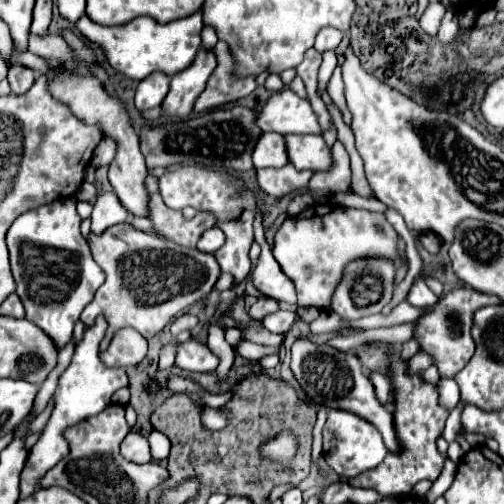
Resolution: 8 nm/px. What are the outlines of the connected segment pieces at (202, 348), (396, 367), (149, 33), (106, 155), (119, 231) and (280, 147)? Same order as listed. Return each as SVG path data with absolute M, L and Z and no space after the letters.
M194 336L178 346L176 366L182 370L210 372L210 370L216 370L218 364L220 364L220 358L208 348L208 344L200 342Z
M366 346L364 350L358 352L362 366L368 370L380 370L388 376L392 382L394 394L396 394L396 410L394 410L394 422L396 422L396 432L400 434L400 442L404 442L404 454L388 454L384 462L368 474L360 474L360 478L350 480L352 486L360 488L372 488L380 496L402 496L412 492L414 484L418 480L436 480L444 468L446 456L440 454L436 448L436 438L444 430L444 422L448 418L448 412L438 404L438 388L432 384L422 382L420 374L408 376L406 374L406 362L398 358L398 352L388 352L382 346Z
M196 12L188 18L180 18L168 24L160 24L150 16L140 16L128 24L122 26L102 26L92 22L86 14L76 22L76 30L90 42L96 42L104 48L108 64L122 72L128 78L134 80L144 80L146 76L150 76L152 72L162 72L166 76L174 76L182 70L186 70L202 44L202 14Z
M104 138L104 140L100 142L100 146L94 150L92 164L94 164L96 168L110 164L112 158L114 158L114 152L116 152L116 142L114 142L112 138Z
M130 222L110 226L102 234L90 232L88 244L96 264L106 274L106 282L98 288L96 298L84 308L80 320L86 326L92 326L98 316L106 318L108 330L100 342L100 352L108 348L112 334L124 326L136 328L146 340L154 338L184 308L206 300L220 276L220 266L214 254L140 232Z
M264 132L252 154L256 168L282 168L288 164L286 140L276 132Z

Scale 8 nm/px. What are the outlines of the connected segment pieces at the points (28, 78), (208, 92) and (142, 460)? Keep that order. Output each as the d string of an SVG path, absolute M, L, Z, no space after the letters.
M10 66L8 70L8 82L10 82L10 88L12 88L12 94L24 94L28 92L28 88L34 84L36 80L36 72L26 68L26 66Z
M218 42L214 46L214 56L218 66L212 72L206 90L198 96L194 104L194 114L202 114L206 110L236 102L256 90L254 78L232 78L232 58L228 58L228 48L224 46L224 42Z
M130 432L122 446L120 446L124 458L128 458L130 462L136 462L136 464L146 464L152 460L152 454L150 454L150 446L148 446L148 440L140 434L134 434Z

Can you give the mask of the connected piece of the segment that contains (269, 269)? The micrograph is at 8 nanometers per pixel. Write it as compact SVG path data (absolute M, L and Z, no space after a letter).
M259 210L253 223L254 239L261 247L260 260L252 272L252 282L254 286L270 298L276 298L278 302L288 302L296 304L296 290L292 282L286 278L286 274L280 270L278 262L272 258L270 246L266 242L264 227L262 224L262 214Z

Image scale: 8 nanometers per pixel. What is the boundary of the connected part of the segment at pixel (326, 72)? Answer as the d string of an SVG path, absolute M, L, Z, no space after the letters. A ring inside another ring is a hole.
M326 50L324 52L324 62L320 66L320 74L318 74L318 94L328 86L328 80L332 76L336 68L336 52L334 50Z

